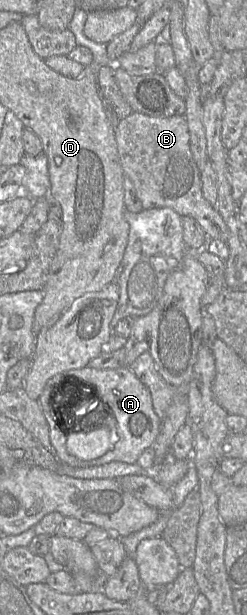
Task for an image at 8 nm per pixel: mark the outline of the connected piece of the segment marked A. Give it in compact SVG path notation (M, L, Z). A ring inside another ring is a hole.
M84 367L79 369L70 370L64 373L57 374L50 378L47 383L52 384L52 391L55 391L62 380L67 377L77 379L66 379L61 384L62 392L57 394L56 398L52 401L53 408L56 415L56 425L58 428L61 425L64 432L73 430L70 427L68 413L62 413L64 409L64 400L59 399L65 391L77 391L80 397L81 393L85 393L89 398L99 397L99 399L108 406L110 409L110 416L116 421L116 435L117 441L102 457L89 462L89 467L94 464L103 463L109 464L111 462L122 462L127 464L137 463L140 455L149 447L152 447L159 434L162 420L156 415L152 405L152 398L148 388L136 377L129 367L120 367L117 369L95 369L91 367ZM63 419L66 423L64 423Z

